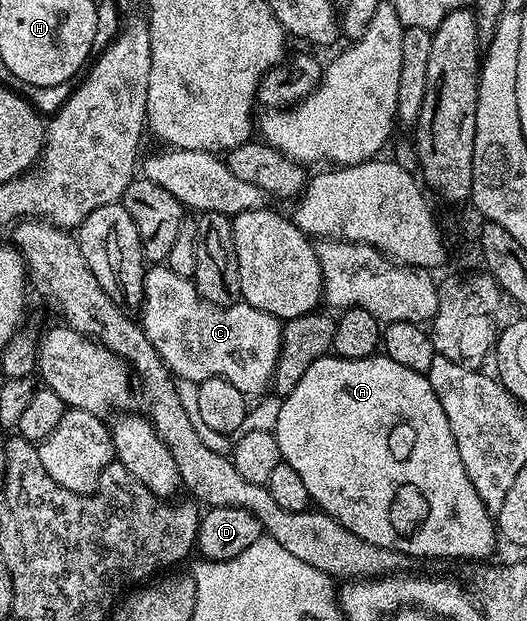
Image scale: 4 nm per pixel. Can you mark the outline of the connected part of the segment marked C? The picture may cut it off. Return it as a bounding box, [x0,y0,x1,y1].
[141,265,283,397]

